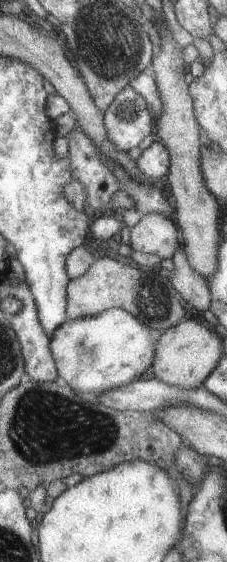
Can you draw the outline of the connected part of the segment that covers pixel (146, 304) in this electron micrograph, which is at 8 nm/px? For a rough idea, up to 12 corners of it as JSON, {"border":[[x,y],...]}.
{"border":[[98,258],[68,284],[68,320],[117,308],[157,335],[187,305],[161,266]]}

